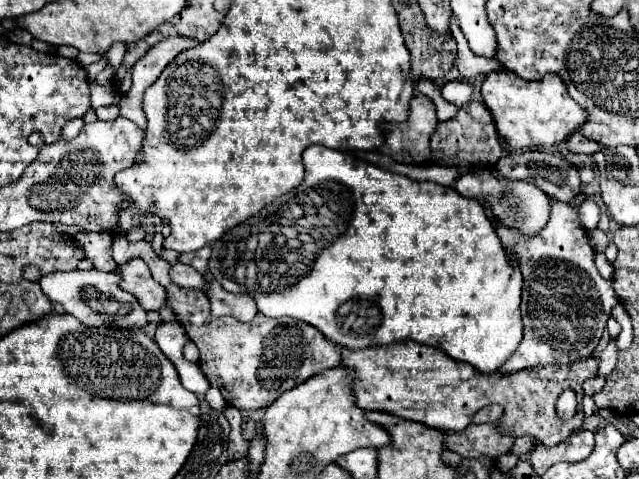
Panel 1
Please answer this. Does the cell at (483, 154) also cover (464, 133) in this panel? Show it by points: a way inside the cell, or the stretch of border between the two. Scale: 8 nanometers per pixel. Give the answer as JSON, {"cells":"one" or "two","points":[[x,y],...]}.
{"cells":"one","points":[[473,142]]}

